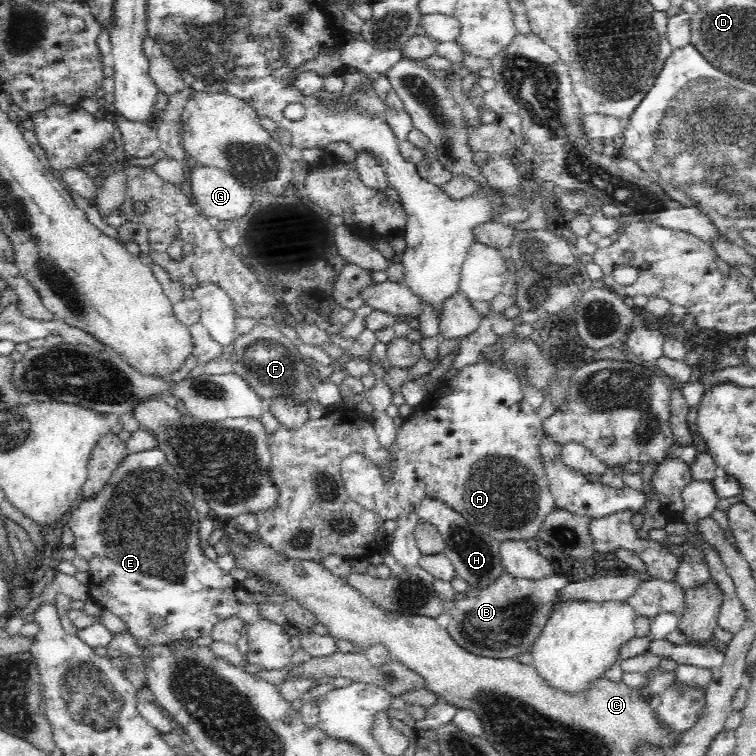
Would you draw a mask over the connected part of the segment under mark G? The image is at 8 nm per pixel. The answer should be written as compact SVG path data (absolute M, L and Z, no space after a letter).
M192 163L190 183L196 207L200 208L212 221L230 221L249 214L248 210L255 204L256 191L239 184L230 173Z

